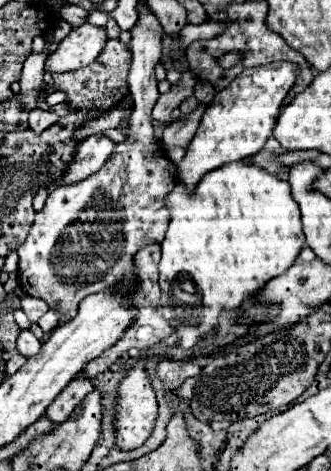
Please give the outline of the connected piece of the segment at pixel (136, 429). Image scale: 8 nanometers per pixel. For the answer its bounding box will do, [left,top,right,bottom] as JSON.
[117,363,157,449]

